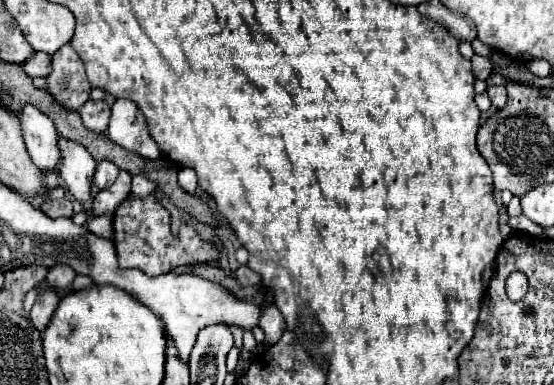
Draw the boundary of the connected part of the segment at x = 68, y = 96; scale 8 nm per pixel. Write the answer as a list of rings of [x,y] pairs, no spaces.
[[[63,45],[53,57],[45,91],[67,111],[77,111],[89,99],[89,81],[79,55],[71,45]]]

